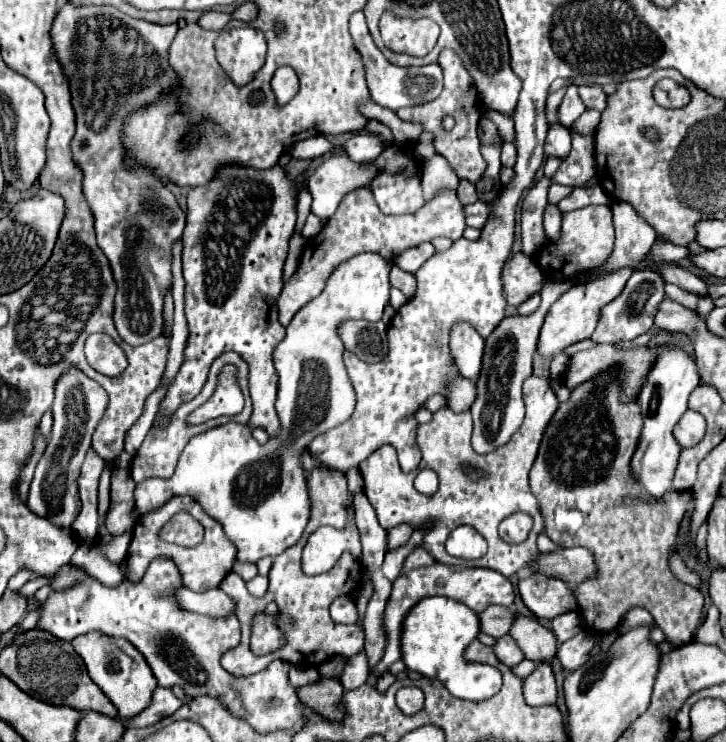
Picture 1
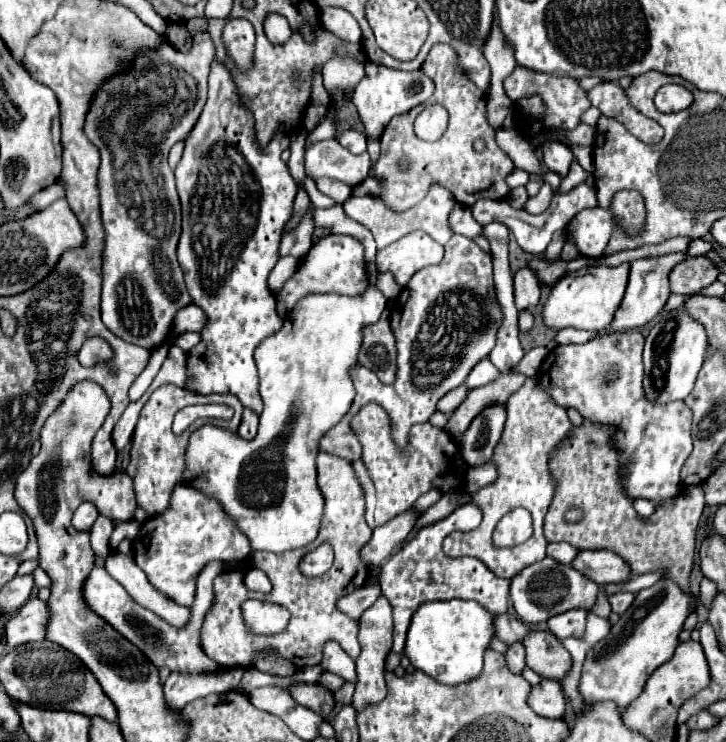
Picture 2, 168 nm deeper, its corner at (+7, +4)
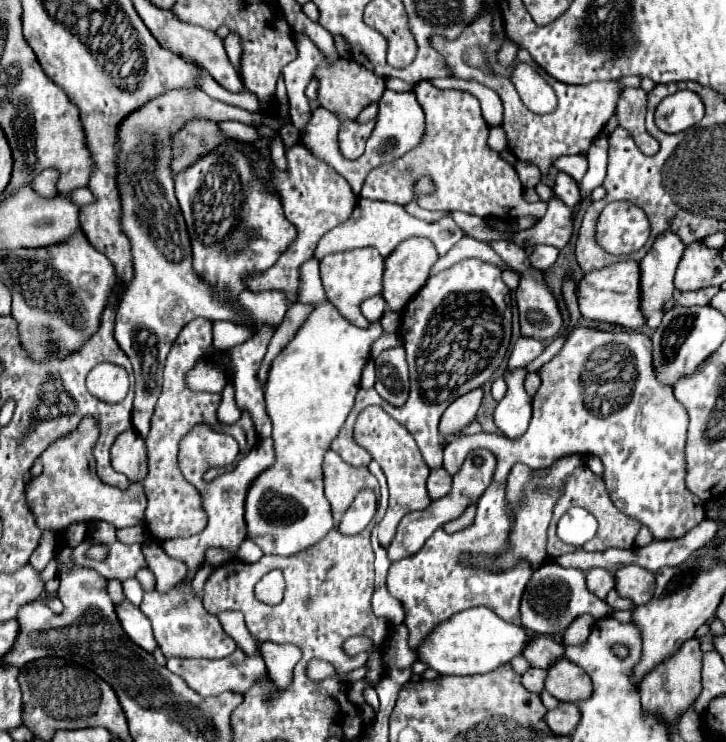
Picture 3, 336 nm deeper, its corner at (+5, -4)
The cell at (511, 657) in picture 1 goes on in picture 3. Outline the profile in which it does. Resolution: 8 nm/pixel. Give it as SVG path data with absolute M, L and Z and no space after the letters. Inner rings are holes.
M529 668L525 674L521 674L521 684L535 694L543 690L543 680L545 680L545 672L541 668Z

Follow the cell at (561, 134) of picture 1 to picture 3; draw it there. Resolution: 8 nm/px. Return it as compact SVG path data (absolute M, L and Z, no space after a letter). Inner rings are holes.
M559 172L557 178L555 178L555 188L553 188L555 194L559 194L559 198L567 204L567 206L575 206L579 202L579 186L577 182L565 174L565 172Z

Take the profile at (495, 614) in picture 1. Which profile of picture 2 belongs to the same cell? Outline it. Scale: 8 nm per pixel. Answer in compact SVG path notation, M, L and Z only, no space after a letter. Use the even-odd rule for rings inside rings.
M511 614L495 616L495 626L497 626L497 638L509 646L515 642L523 642L523 638L531 632L525 622L521 622Z

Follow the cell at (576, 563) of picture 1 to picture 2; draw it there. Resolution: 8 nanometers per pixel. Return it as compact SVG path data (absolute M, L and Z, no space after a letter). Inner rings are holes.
M581 550L573 562L581 574L597 584L625 584L631 580L629 564L611 550Z

